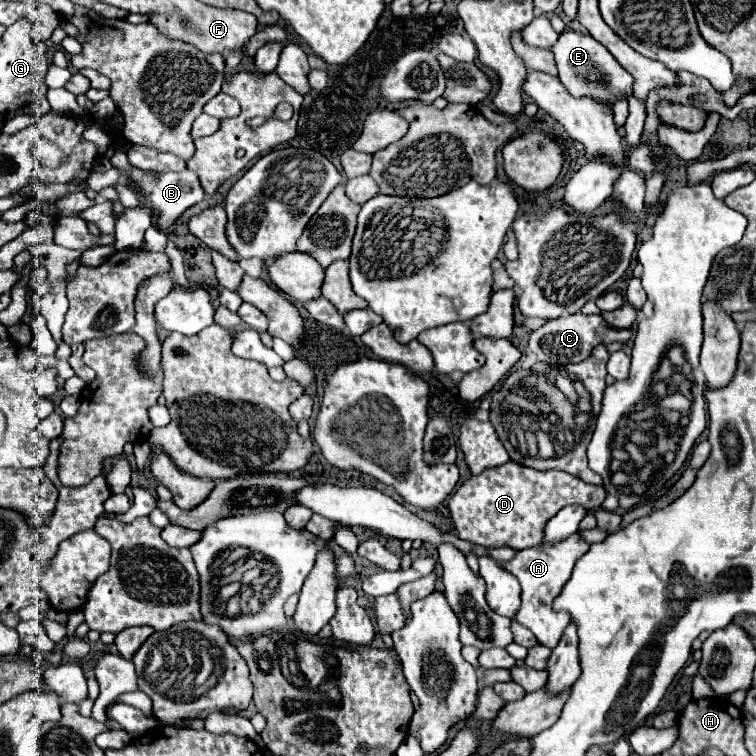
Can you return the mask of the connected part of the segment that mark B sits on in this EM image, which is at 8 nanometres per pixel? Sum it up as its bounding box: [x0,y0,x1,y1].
[110,155,204,231]

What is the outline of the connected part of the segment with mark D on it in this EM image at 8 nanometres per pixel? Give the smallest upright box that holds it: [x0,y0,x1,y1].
[448,461,606,549]

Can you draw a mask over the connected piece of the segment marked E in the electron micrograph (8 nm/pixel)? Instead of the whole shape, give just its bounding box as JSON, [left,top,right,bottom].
[552,31,634,105]

